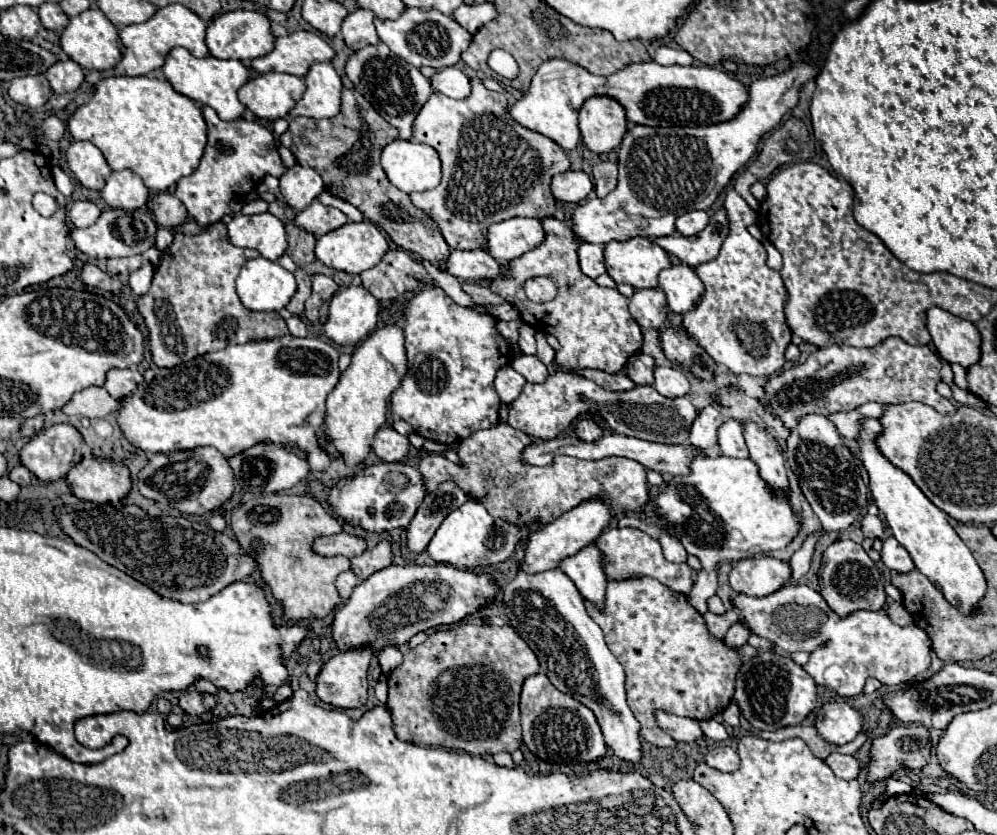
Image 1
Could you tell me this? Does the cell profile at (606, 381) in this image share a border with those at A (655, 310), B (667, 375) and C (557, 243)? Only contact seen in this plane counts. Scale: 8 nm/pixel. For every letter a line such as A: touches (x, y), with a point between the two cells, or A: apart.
A: apart
B: apart
C: touches (599, 369)

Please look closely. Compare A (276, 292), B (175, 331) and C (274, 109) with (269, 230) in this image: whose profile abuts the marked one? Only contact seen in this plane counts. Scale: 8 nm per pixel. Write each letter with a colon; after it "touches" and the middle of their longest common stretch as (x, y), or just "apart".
A: touches (268, 259)
B: touches (238, 246)
C: apart

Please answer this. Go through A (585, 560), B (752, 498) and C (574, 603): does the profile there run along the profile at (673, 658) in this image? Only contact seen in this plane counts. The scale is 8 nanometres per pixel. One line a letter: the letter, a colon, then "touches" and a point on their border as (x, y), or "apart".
A: touches (604, 597)
B: touches (693, 607)
C: touches (620, 665)

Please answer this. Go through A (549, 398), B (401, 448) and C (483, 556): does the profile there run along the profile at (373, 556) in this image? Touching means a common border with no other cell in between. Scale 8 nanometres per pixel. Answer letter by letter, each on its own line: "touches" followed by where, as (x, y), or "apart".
A: apart
B: apart
C: apart

